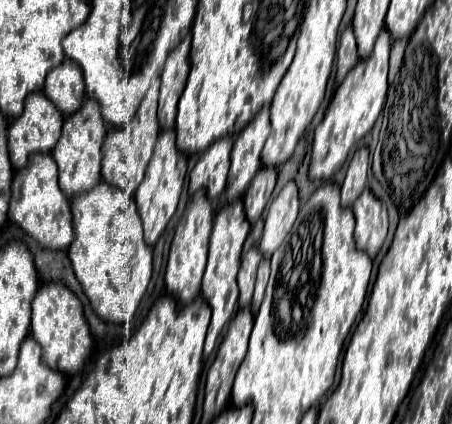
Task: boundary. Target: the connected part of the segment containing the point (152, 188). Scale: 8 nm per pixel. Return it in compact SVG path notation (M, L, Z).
M162 130L158 134L156 140L156 148L152 154L152 160L146 168L144 180L140 182L138 190L135 190L132 197L132 206L136 206L136 216L140 218L140 226L144 228L144 242L148 242L148 246L152 248L152 264L153 264L153 247L158 240L158 236L164 232L168 220L172 218L176 206L178 206L178 198L184 185L184 177L187 173L187 163L180 162L180 152L176 150L176 134L174 130Z

